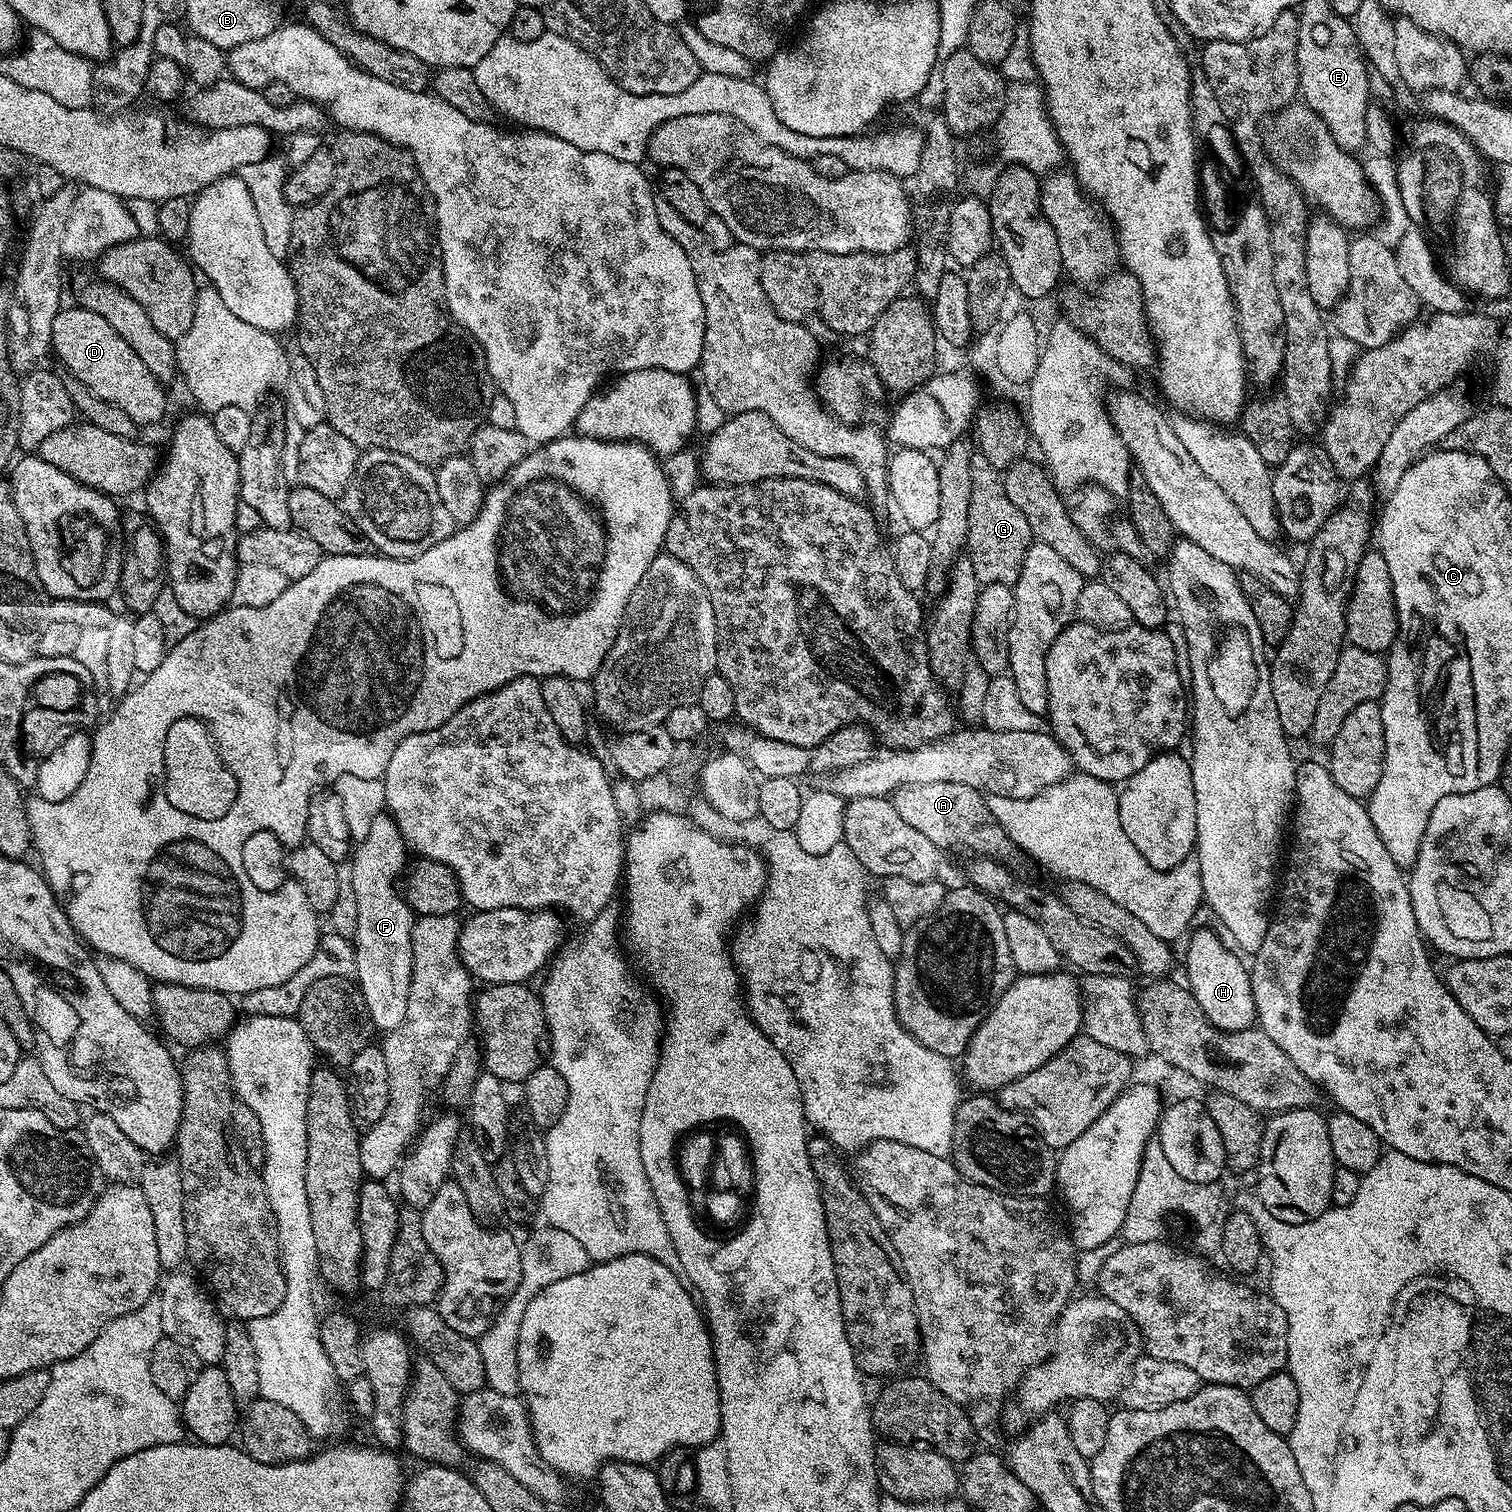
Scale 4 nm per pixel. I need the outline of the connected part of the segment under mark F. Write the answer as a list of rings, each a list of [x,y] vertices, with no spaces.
[[[382,814],[374,818],[374,826],[370,826],[370,834],[355,845],[350,856],[352,865],[352,885],[354,898],[358,901],[358,926],[354,937],[356,949],[356,974],[354,983],[358,995],[364,1002],[364,1010],[368,1013],[371,1027],[380,1034],[393,1032],[402,1026],[402,1018],[406,1018],[406,1002],[410,994],[410,978],[412,977],[412,928],[418,916],[407,903],[398,887],[398,881],[405,875],[409,849],[400,836],[391,816]]]

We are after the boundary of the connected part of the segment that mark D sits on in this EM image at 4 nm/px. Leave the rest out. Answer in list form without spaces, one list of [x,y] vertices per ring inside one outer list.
[[[79,306],[61,307],[54,318],[52,331],[52,352],[69,368],[71,379],[82,382],[93,396],[102,398],[118,410],[122,410],[137,424],[156,424],[168,408],[168,396],[165,385],[159,384],[146,370],[146,365],[134,350],[130,350],[122,337],[115,332],[114,326],[102,318]]]

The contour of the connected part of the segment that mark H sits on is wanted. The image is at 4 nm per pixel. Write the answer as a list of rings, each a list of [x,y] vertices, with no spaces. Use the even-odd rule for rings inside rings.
[[[1206,928],[1194,932],[1189,935],[1191,938],[1184,954],[1185,981],[1189,992],[1217,1031],[1237,1032],[1253,1027],[1257,1021],[1256,1003],[1251,973],[1245,961],[1243,964],[1242,958],[1226,942],[1225,945],[1216,933]]]

